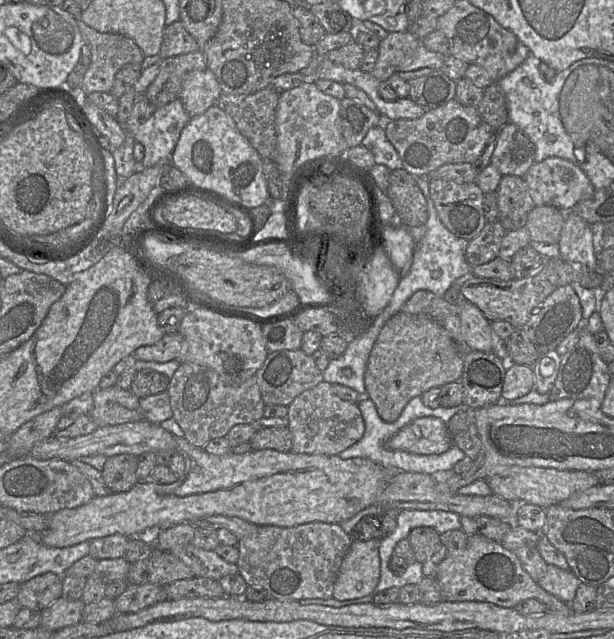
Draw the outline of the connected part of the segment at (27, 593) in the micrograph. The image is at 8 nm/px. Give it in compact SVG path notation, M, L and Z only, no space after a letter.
M45 573L20 585L16 600L22 608L42 612L62 596L63 576Z

